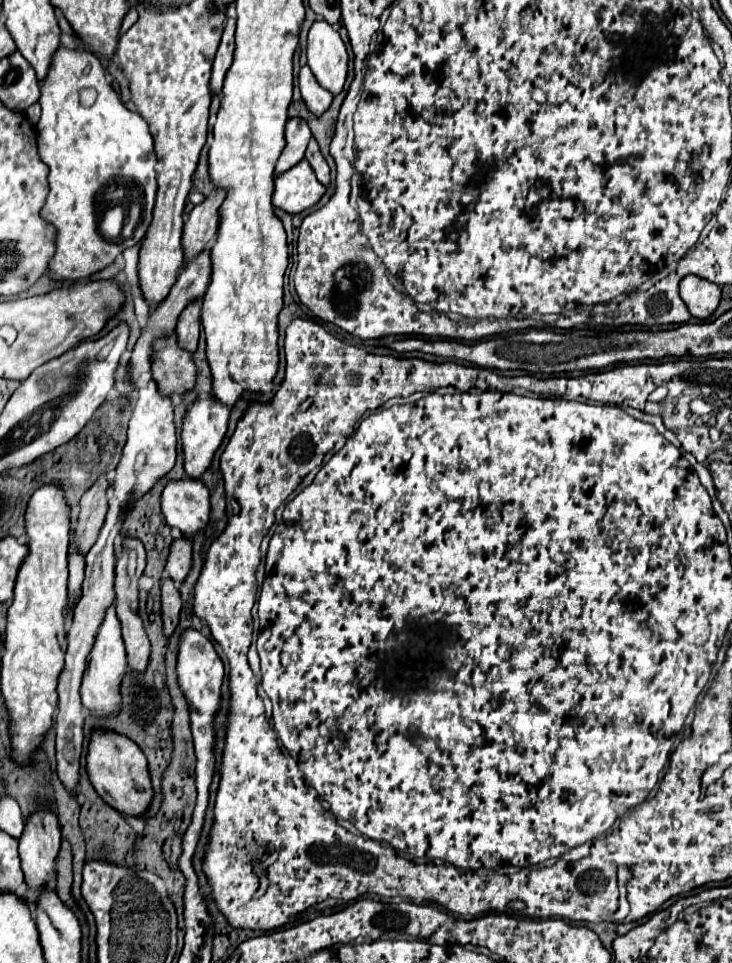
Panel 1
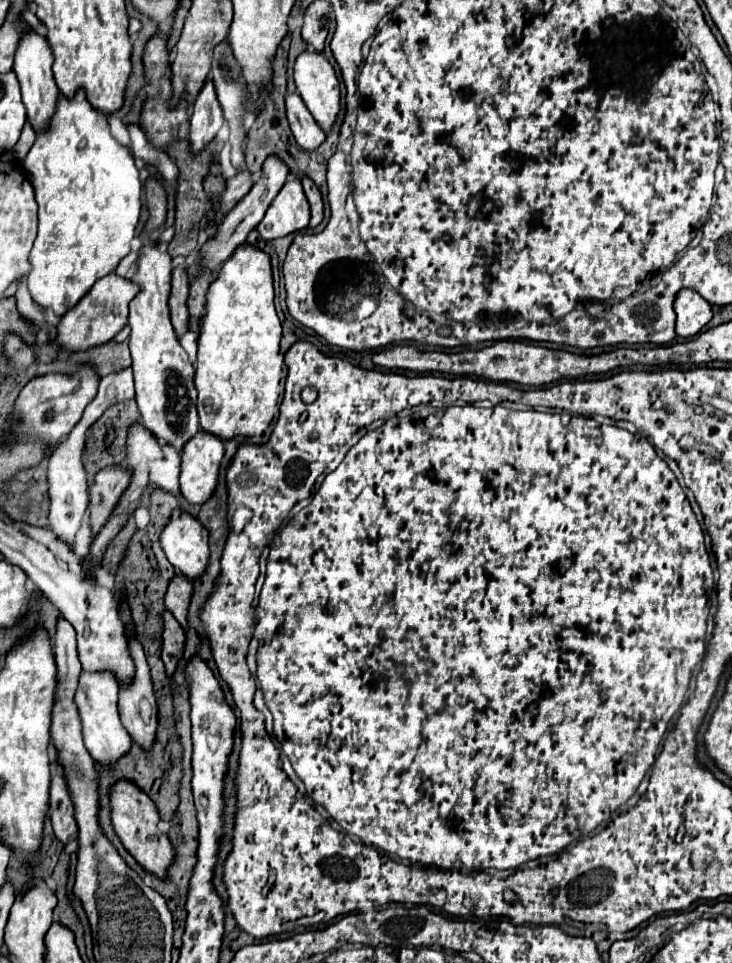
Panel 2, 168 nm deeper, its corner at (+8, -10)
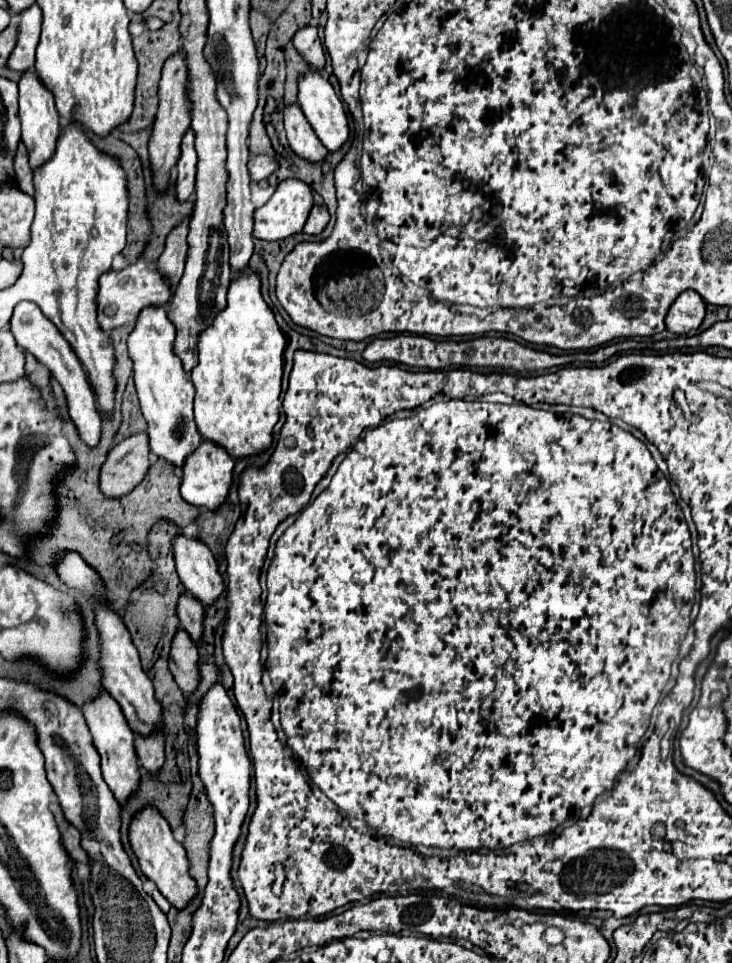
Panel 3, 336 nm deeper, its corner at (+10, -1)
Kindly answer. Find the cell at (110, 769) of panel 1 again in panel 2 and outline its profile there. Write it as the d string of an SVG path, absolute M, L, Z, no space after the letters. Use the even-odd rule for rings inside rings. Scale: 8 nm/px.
M120 781L112 787L110 791L110 805L112 805L112 825L114 831L118 833L122 845L126 847L126 851L140 863L140 867L156 877L168 877L168 867L174 863L174 855L176 849L172 847L170 839L166 833L162 833L158 829L158 809L156 805L150 801L150 797L146 793L140 793L140 789L136 789L132 783L128 781Z

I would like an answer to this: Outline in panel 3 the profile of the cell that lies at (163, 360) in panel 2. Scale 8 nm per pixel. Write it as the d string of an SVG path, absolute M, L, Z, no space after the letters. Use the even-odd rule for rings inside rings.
M150 306L138 314L136 326L128 336L128 354L134 362L134 382L140 398L140 410L148 422L150 450L156 456L170 460L174 466L182 466L186 456L198 448L202 436L198 436L192 414L194 386L174 352L174 340L176 328L168 320L166 310L162 306Z

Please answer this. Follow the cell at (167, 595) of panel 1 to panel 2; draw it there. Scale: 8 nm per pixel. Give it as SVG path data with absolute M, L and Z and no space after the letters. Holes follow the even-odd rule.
M166 611L164 613L164 633L162 633L162 661L166 665L168 677L174 675L178 661L182 659L184 653L184 643L186 643L186 633L178 625L178 621Z

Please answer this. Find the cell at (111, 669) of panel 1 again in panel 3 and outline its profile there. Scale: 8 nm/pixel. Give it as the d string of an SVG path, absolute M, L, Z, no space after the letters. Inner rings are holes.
M100 690L100 694L94 700L86 700L82 712L90 728L94 746L102 758L102 776L106 784L110 786L110 790L114 792L116 800L122 804L138 788L138 780L140 780L138 756L134 750L134 734L130 732L130 726L126 724L126 718L122 716L120 704L116 704L116 700L110 698L106 690Z

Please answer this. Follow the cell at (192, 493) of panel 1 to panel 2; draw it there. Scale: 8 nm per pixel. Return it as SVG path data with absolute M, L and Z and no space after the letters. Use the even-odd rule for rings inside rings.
M180 513L178 519L170 519L160 535L162 549L176 573L186 579L200 579L208 569L208 531L198 519Z

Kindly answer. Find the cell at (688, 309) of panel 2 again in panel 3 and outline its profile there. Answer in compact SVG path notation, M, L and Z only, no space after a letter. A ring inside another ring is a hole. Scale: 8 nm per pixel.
M686 290L670 306L670 312L666 316L666 328L680 336L690 334L702 324L704 312L706 312L706 304L702 296L698 296L698 292L694 290Z

